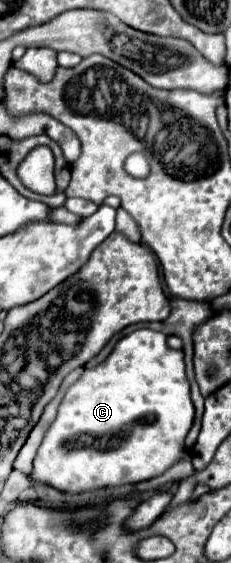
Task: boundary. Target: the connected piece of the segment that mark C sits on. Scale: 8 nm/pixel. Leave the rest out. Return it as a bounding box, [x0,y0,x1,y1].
[32,330,194,492]

